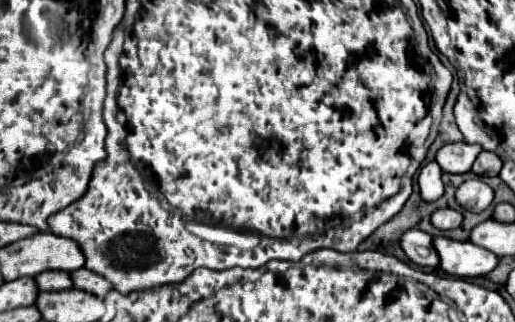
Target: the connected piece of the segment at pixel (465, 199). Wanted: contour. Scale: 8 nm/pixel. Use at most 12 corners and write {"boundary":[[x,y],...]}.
{"boundary":[[467,180],[455,190],[463,210],[483,212],[493,190],[481,180]]}

